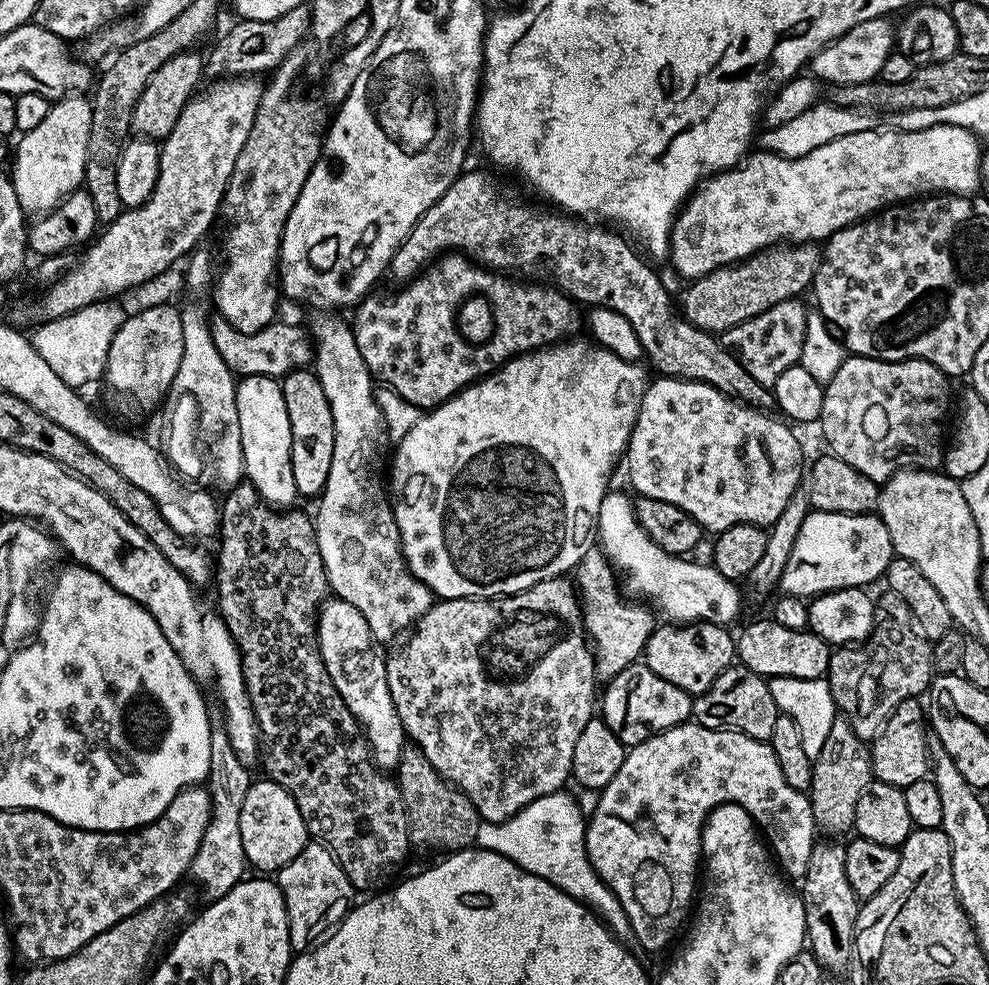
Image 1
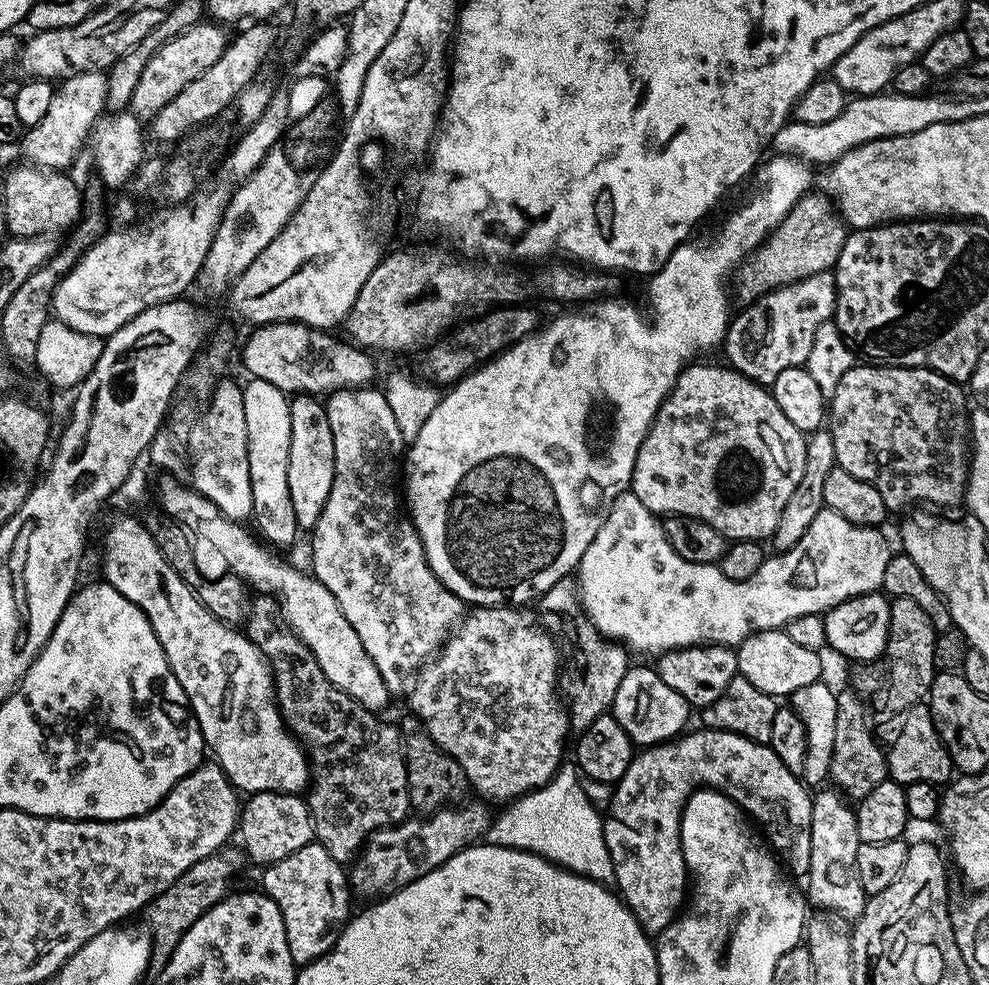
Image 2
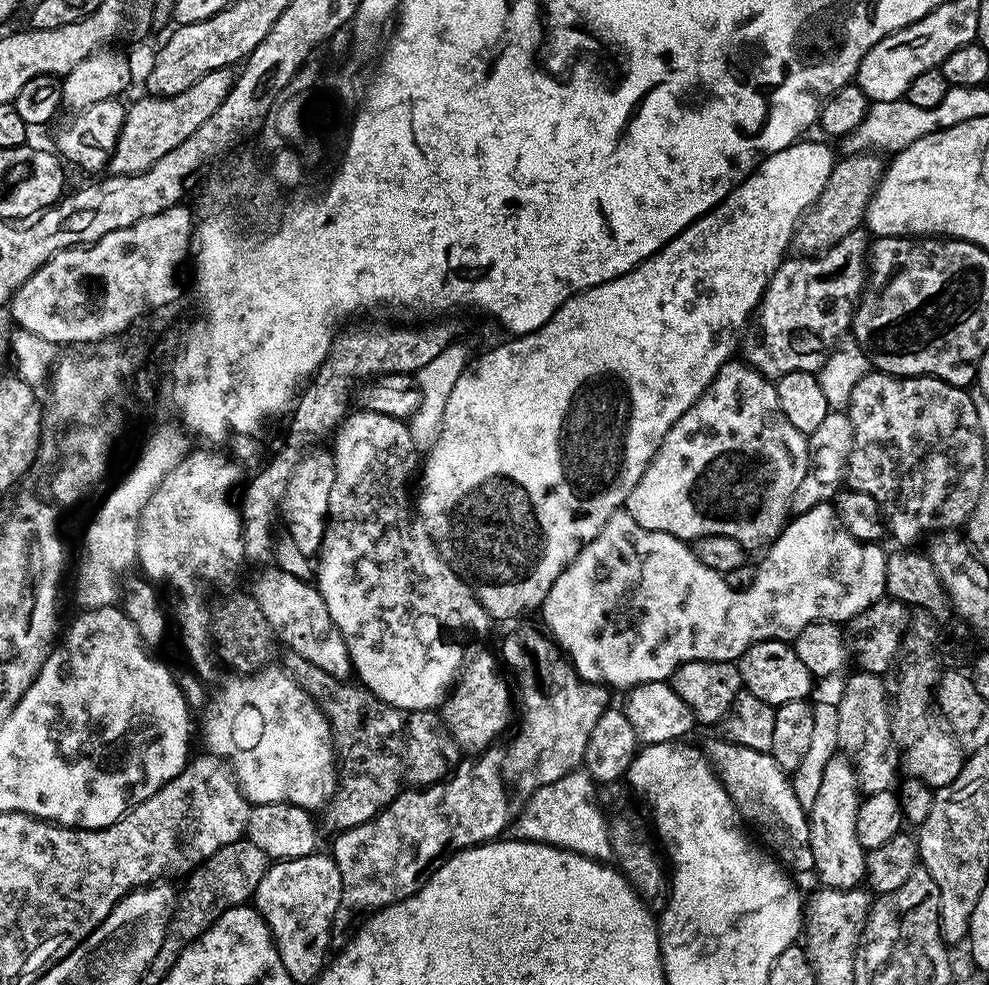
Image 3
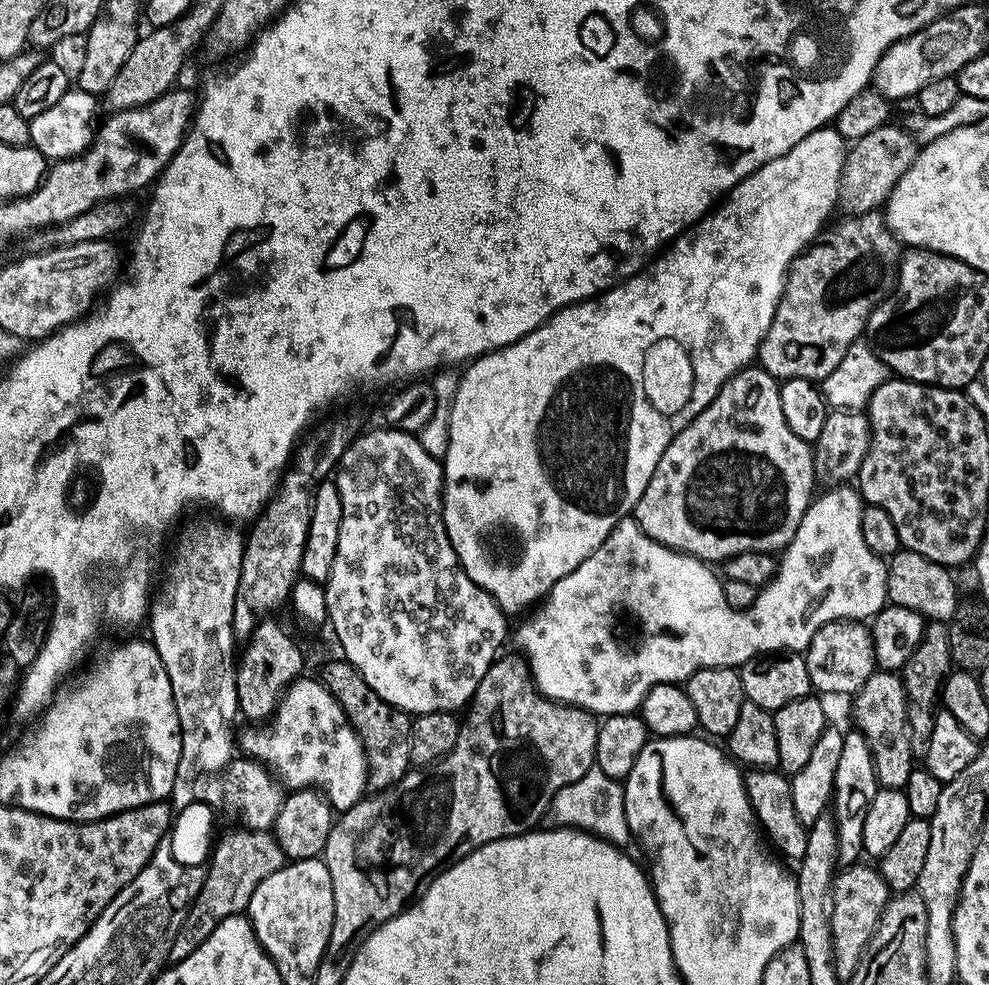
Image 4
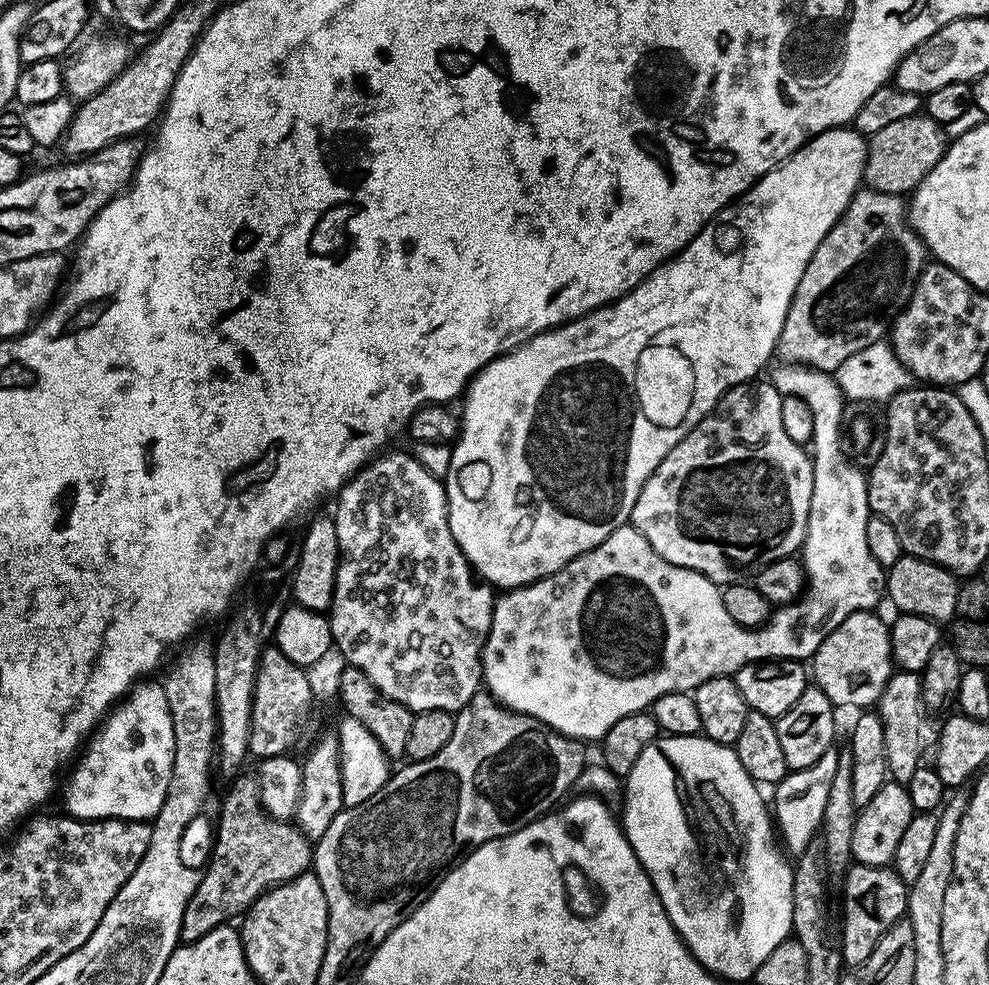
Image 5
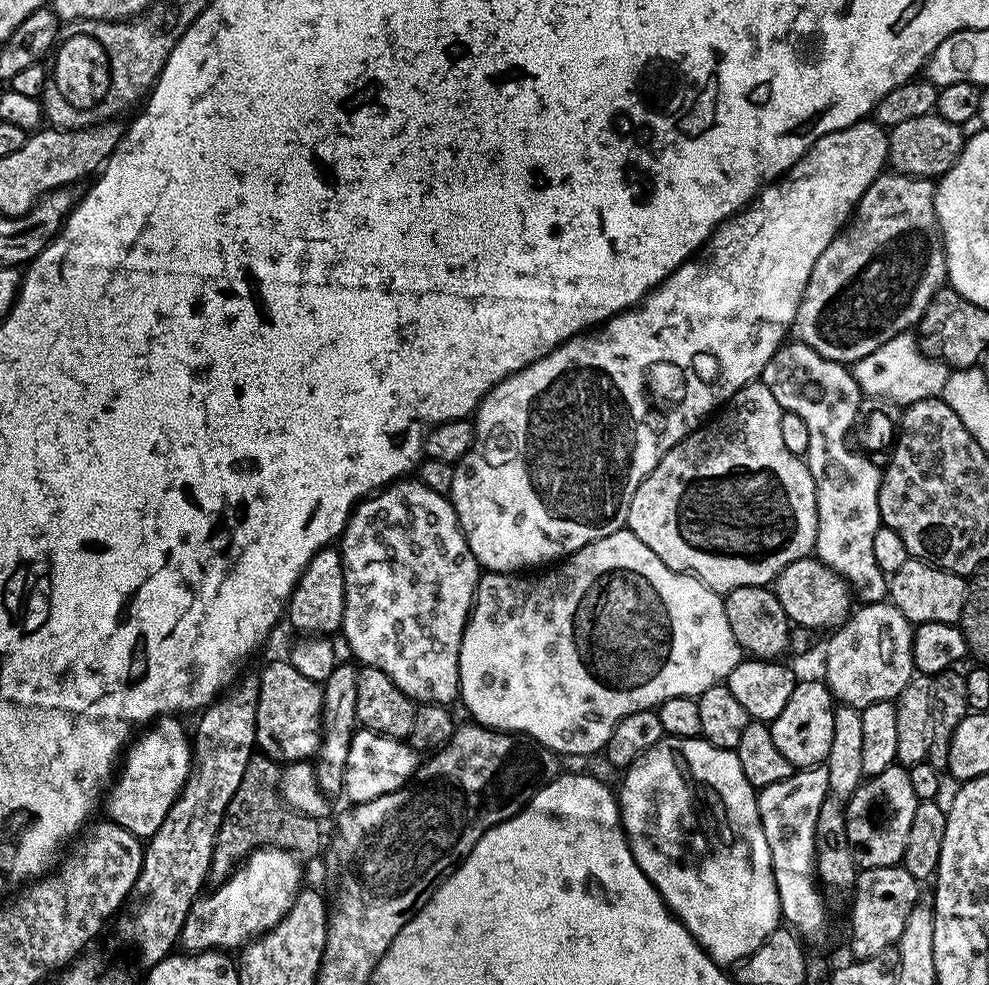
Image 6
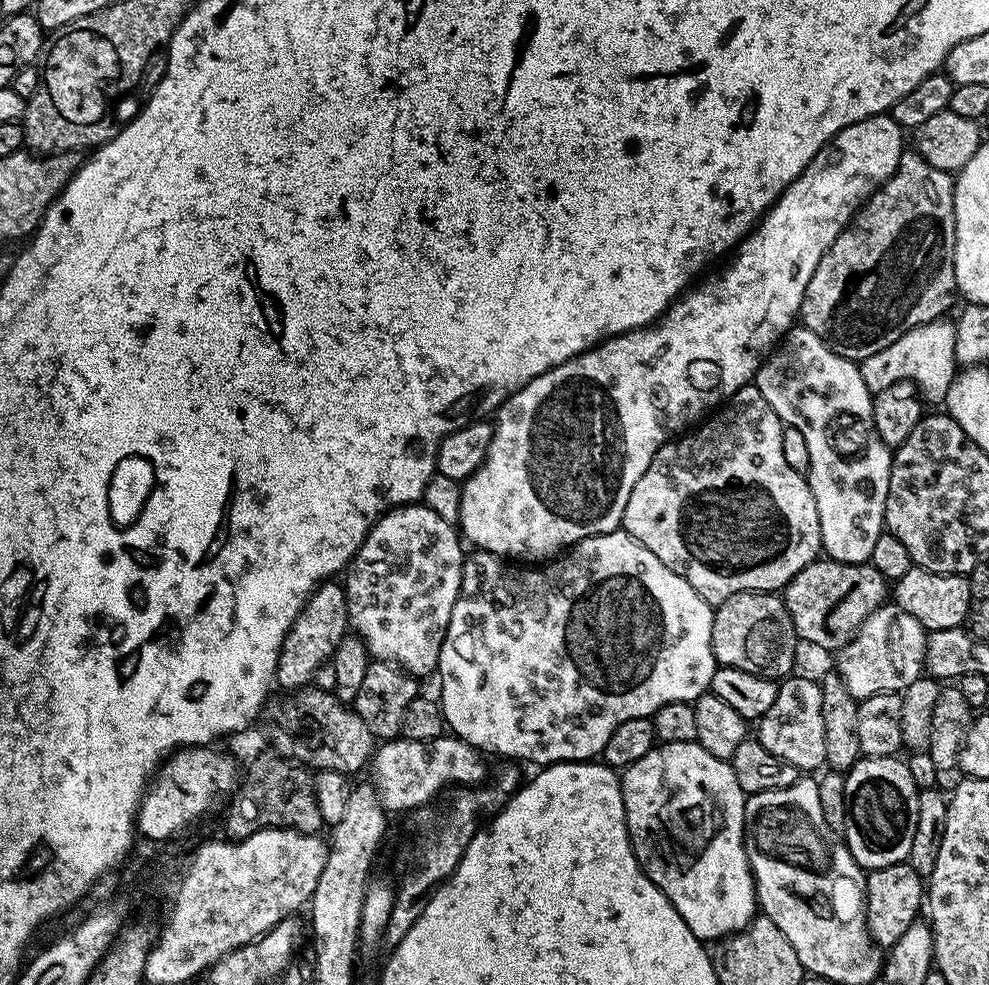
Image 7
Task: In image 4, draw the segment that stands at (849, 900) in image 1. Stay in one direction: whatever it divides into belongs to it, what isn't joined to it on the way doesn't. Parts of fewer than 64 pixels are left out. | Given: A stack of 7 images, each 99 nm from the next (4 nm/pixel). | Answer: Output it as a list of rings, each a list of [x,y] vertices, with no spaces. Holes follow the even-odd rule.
[[[855,730],[845,731],[838,771],[834,774],[830,805],[832,817],[836,820],[836,837],[838,838],[836,859],[841,865],[851,866],[865,855],[862,826],[866,822],[866,810],[870,810],[870,802],[874,802],[874,794],[877,790],[874,758],[870,754],[870,746],[866,742],[866,738]]]

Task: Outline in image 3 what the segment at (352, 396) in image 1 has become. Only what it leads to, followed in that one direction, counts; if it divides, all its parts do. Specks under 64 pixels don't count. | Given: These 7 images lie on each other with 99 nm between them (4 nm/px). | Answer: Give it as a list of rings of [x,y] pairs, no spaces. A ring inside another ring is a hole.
[[[356,410],[344,417],[343,424],[334,433],[335,440],[336,448],[331,449],[332,457],[336,463],[334,515],[331,517],[328,532],[324,535],[318,559],[314,564],[314,584],[319,589],[322,601],[326,604],[326,609],[333,619],[334,626],[345,638],[351,667],[356,676],[357,674],[360,675],[357,676],[359,683],[370,689],[379,700],[385,700],[390,706],[399,708],[405,713],[426,710],[427,708],[435,709],[443,704],[445,696],[448,695],[452,685],[456,683],[460,673],[463,672],[465,664],[468,663],[470,659],[468,647],[475,640],[482,639],[494,627],[494,621],[478,602],[471,586],[444,559],[429,525],[427,528],[418,517],[412,516],[412,479],[415,476],[417,479],[418,465],[421,463],[422,456],[414,446],[411,427],[405,421],[395,420],[386,414]]]

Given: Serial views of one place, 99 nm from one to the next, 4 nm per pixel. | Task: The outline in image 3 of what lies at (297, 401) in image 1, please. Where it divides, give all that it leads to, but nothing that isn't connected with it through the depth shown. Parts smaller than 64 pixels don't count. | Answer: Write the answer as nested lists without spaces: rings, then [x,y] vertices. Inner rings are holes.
[[[327,447],[325,449],[319,448],[304,453],[304,457],[300,459],[300,464],[296,468],[296,474],[292,478],[292,485],[289,486],[286,497],[287,535],[292,536],[296,546],[309,558],[315,557],[319,553],[324,535],[328,532],[330,517],[334,512],[334,493],[336,490],[336,463],[332,453]]]

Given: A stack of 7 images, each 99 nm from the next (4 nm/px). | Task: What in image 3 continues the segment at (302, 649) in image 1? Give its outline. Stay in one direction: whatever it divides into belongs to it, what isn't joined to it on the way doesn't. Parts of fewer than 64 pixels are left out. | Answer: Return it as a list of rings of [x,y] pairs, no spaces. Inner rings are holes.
[[[293,654],[288,658],[288,671],[302,686],[302,690],[306,690],[310,699],[320,707],[332,727],[339,772],[336,795],[326,805],[328,820],[336,830],[364,824],[387,808],[405,783],[405,713],[390,706],[385,700],[379,700],[370,689],[359,682],[347,684],[350,683],[347,679],[332,677],[326,670],[319,669],[305,658]]]

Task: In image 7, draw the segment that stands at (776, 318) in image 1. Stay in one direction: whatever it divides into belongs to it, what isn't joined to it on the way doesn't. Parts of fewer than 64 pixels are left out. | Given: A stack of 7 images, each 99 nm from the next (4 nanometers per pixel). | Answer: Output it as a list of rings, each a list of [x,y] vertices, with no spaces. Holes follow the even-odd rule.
[[[905,150],[900,156],[896,172],[870,199],[861,204],[860,211],[852,217],[852,222],[845,228],[844,233],[829,246],[826,254],[822,254],[822,262],[818,262],[800,303],[799,323],[814,334],[818,334],[818,338],[822,338],[822,342],[827,348],[834,350],[834,354],[844,356],[847,360],[853,362],[862,362],[866,358],[870,358],[870,354],[878,354],[878,350],[886,350],[886,346],[898,342],[898,338],[902,338],[902,334],[918,327],[919,324],[941,319],[947,313],[944,311],[955,300],[958,300],[956,275],[954,274],[954,242],[956,241],[956,223],[954,222],[955,189],[956,182],[953,173],[938,170],[938,166],[932,166],[930,162],[926,162],[926,158],[922,158],[919,151]]]

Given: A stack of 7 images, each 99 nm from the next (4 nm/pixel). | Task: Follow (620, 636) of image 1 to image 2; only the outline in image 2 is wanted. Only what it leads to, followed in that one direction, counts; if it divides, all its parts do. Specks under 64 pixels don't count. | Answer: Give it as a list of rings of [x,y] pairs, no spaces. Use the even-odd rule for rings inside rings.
[[[562,579],[549,592],[539,597],[538,608],[560,608],[560,614],[567,618],[569,624],[566,630],[568,650],[580,674],[580,684],[569,703],[569,725],[576,730],[583,730],[594,722],[595,718],[605,715],[611,709],[614,696],[618,692],[622,678],[632,666],[628,660],[629,651],[620,643],[601,636],[593,626],[592,620],[582,614],[582,605],[575,587],[568,585],[567,579]]]

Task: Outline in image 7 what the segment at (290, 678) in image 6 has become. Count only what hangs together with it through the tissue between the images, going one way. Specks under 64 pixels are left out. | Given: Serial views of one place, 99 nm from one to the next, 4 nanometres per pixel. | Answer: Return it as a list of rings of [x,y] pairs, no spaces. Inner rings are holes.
[[[309,686],[293,691],[285,700],[277,704],[269,703],[268,740],[273,749],[281,756],[287,756],[297,764],[312,770],[336,771],[353,774],[371,761],[377,747],[377,737],[373,736],[370,726],[362,722],[355,708],[336,695],[317,686]]]

